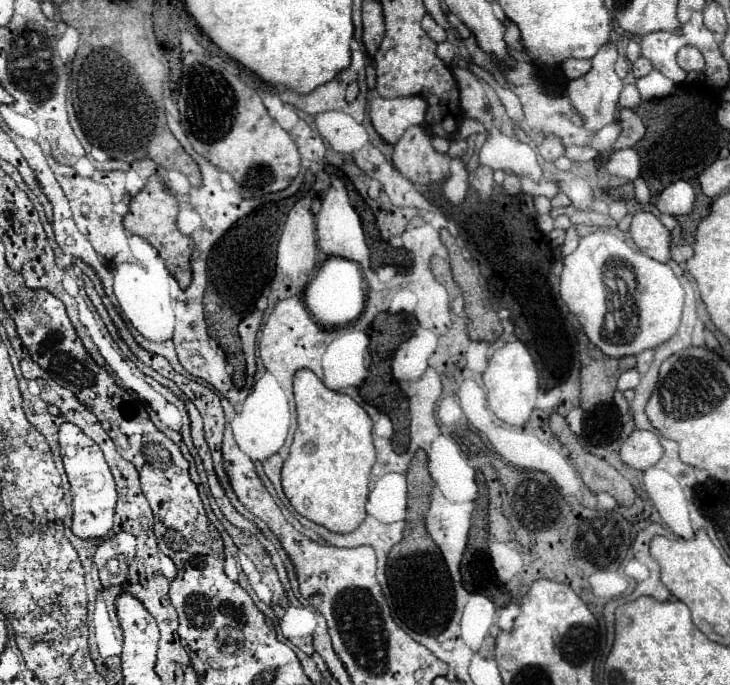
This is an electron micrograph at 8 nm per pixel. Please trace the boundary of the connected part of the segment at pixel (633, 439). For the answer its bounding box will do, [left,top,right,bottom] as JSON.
[620,429,664,471]

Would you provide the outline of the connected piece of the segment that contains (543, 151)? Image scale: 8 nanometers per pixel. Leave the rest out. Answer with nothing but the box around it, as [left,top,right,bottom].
[538,141,564,161]

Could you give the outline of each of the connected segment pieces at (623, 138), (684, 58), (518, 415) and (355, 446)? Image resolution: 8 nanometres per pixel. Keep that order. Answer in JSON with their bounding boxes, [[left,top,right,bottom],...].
[[614,107,644,149],[678,47,704,71],[484,341,538,425],[282,369,376,533]]

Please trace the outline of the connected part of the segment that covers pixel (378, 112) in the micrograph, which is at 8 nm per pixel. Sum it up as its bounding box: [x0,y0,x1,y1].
[370,95,428,143]

